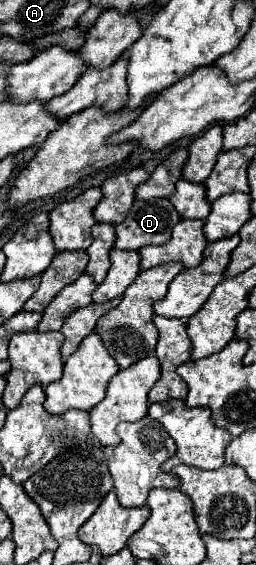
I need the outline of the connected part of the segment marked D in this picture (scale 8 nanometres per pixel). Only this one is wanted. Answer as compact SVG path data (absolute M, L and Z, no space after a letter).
M170 199L136 201L128 219L116 225L116 249L140 249L144 245L162 245L170 239L172 227L180 221Z

